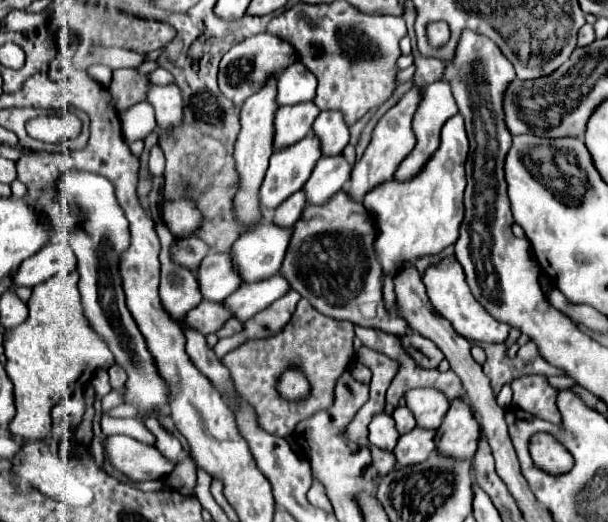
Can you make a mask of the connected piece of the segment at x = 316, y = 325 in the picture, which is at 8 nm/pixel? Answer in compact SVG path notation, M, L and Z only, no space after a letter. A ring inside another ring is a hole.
M302 298L290 322L282 328L282 332L266 340L246 342L240 348L228 352L222 358L222 362L228 366L232 380L236 384L236 390L242 394L244 400L248 400L254 406L260 426L270 434L290 436L294 432L294 426L300 420L334 404L336 380L348 370L354 358L352 342L354 342L352 322L326 318ZM288 366L300 366L312 384L312 396L308 396L306 402L302 404L290 404L282 400L274 388L276 376L282 372L282 368L288 368Z

